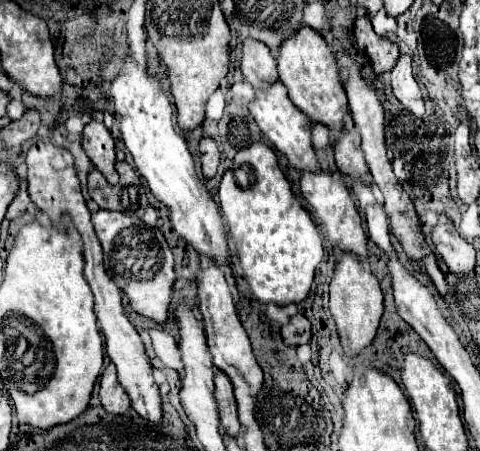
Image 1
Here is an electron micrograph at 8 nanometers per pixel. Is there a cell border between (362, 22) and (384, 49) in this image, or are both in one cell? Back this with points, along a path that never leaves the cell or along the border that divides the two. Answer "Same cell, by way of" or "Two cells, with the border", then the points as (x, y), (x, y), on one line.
Same cell, by way of (383, 49)

